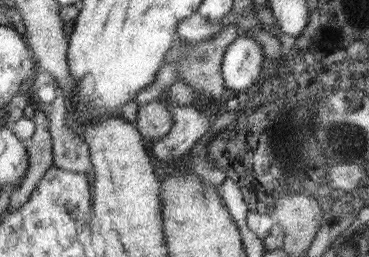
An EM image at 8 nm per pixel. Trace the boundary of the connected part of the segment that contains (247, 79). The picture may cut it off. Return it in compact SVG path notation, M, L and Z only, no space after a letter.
M247 32L240 33L223 55L222 77L225 85L241 94L253 88L253 83L261 75L263 59L265 55L261 45Z

